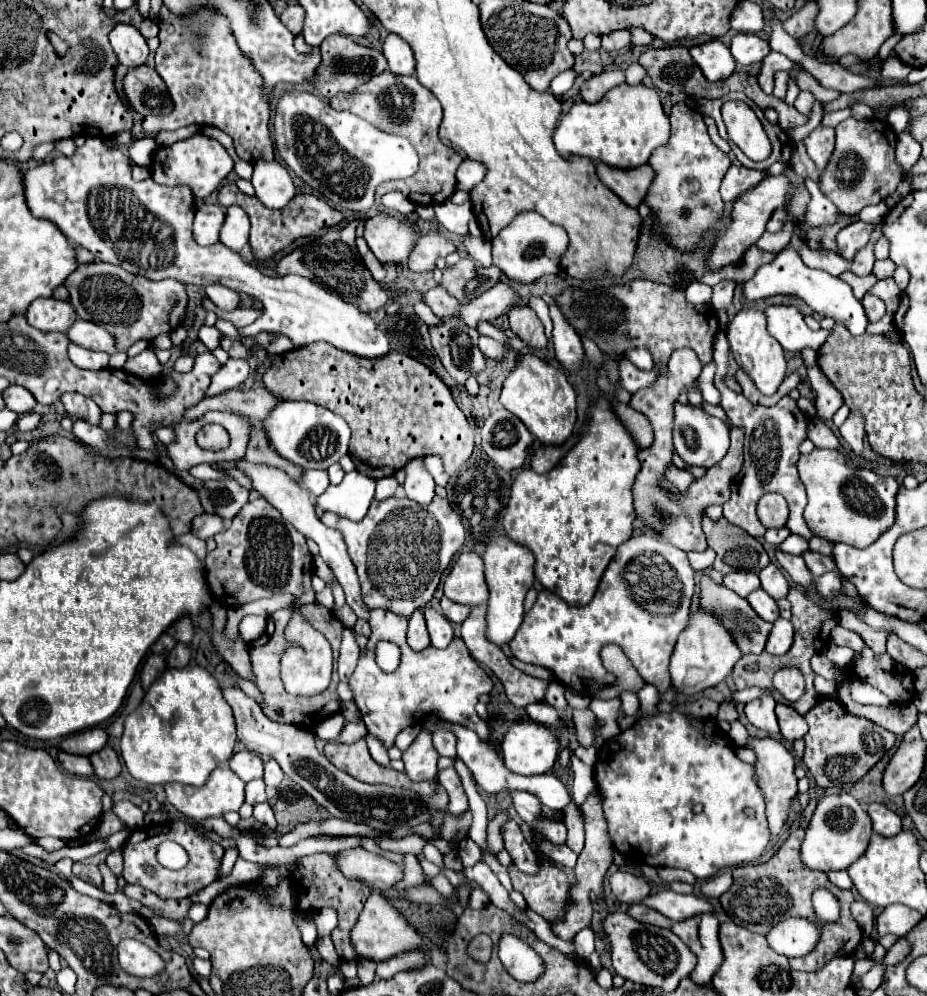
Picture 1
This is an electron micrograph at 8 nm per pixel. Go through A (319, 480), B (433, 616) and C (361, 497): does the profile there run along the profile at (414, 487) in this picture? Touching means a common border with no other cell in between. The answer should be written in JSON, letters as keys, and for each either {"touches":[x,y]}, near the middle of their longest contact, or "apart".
{"A":"apart","B":"apart","C":"apart"}

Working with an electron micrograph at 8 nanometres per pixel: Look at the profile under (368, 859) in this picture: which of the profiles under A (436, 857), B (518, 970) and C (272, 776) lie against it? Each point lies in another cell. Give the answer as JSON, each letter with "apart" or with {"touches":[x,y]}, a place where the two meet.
{"A":"apart","B":"apart","C":"apart"}

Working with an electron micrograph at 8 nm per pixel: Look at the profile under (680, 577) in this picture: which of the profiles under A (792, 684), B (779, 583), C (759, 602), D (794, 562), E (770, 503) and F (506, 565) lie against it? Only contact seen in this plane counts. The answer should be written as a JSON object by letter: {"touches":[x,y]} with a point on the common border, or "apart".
{"A":"apart","B":"apart","C":"apart","D":"apart","E":"apart","F":{"touches":[518,628]}}

